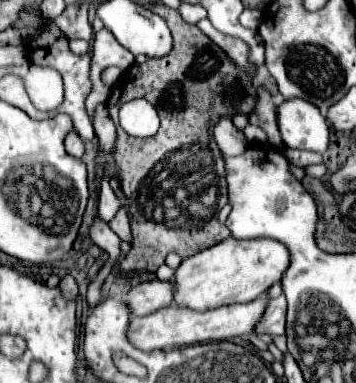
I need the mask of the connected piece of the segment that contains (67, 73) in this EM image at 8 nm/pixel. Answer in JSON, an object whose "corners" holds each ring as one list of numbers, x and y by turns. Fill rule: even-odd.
{"corners":[[58,26,44,28,34,40,30,40,26,44,26,52,28,52,28,60,32,64,44,66,44,68,50,66,50,68,60,72,60,76,64,80,64,102,56,108,56,112,66,112,74,122,74,130,82,138,94,138,94,128,92,128,92,122,86,114,86,106,84,106,84,100,86,100,86,96,90,94,90,88,92,88,92,84,90,84,90,58,86,54,84,56,72,54,70,48,68,48,68,38]]}

